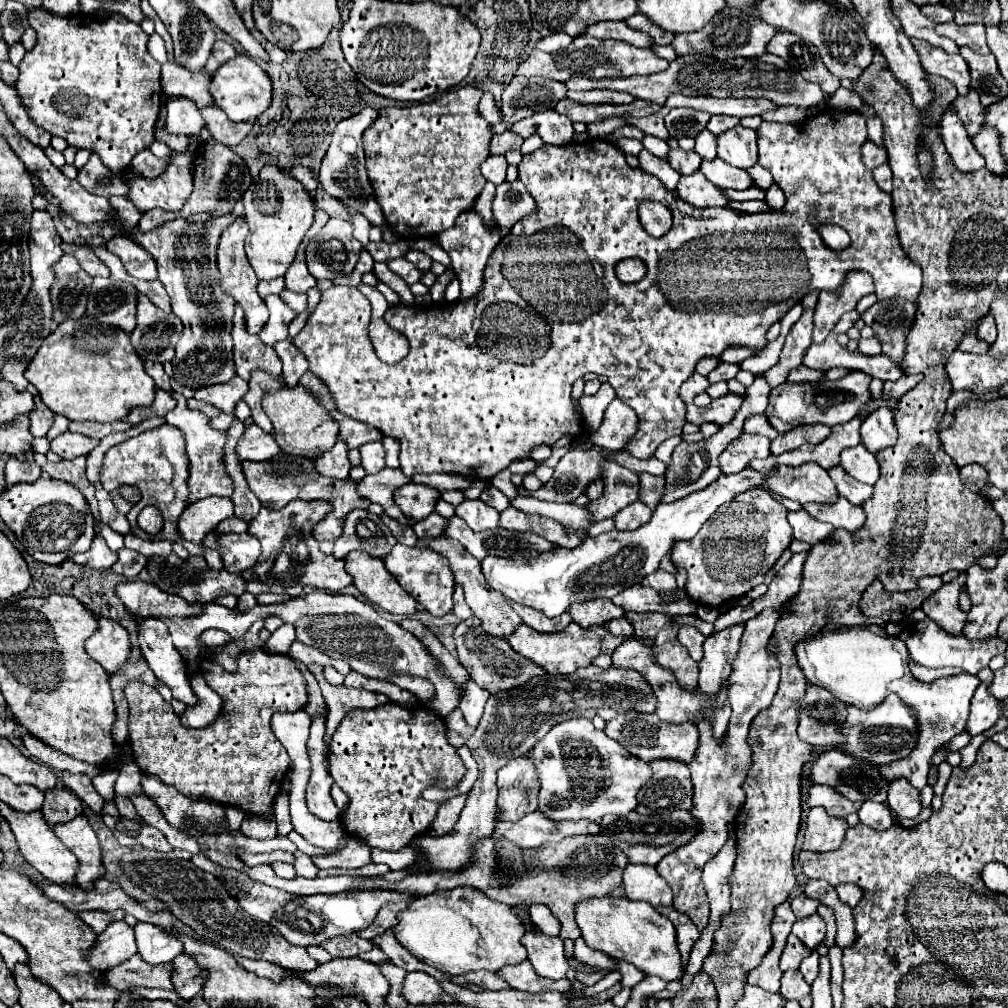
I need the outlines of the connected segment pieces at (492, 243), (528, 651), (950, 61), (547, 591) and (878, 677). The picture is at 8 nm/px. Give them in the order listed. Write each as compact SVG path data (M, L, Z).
M468 210L462 216L458 216L456 226L450 228L450 230L444 230L438 236L440 248L450 254L452 270L460 278L460 284L462 284L462 296L460 298L462 300L478 294L478 290L482 286L482 270L484 270L484 266L488 262L488 256L498 246L498 242L500 242L500 228L498 226L492 226L492 228L486 226L484 220L474 210Z
M570 622L566 626L566 630L562 632L554 632L554 634L542 634L542 632L534 632L530 626L520 624L508 638L508 644L524 658L534 660L536 664L540 664L542 668L546 668L548 674L572 674L578 668L590 666L592 658L596 658L598 654L612 654L614 648L618 644L622 644L626 638L622 640L614 640L614 636L610 636L602 626L592 626L592 628L582 628L576 622Z
M912 40L914 48L920 56L920 62L928 74L942 76L950 80L958 94L966 94L970 88L970 72L966 68L966 60L962 60L960 54L948 54L938 46L932 46L924 40Z
M742 470L740 474L722 474L714 484L710 484L710 488L704 488L702 492L694 492L682 500L676 500L674 504L660 504L654 510L650 522L634 532L612 530L596 538L588 538L574 550L556 548L554 552L544 552L532 562L488 556L482 562L482 574L488 588L504 594L512 602L538 608L550 618L560 616L574 602L614 598L624 588L640 584L646 574L658 570L660 560L670 554L674 542L694 538L720 504L730 502L736 494L756 486L760 478L762 474L754 470Z
M842 626L832 630L822 630L812 638L800 640L794 648L798 668L804 672L806 682L826 688L838 700L852 704L862 710L870 710L882 702L882 694L898 694L902 702L910 708L918 726L918 744L910 756L876 766L878 774L886 784L906 778L916 790L926 786L928 768L932 756L942 750L954 736L966 730L966 720L970 714L970 700L980 686L980 680L972 674L958 674L948 678L938 678L934 682L920 682L912 676L908 666L908 652L898 636L886 634L882 626Z

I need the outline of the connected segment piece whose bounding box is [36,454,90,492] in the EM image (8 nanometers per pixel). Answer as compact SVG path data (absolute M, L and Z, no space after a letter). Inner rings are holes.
M36 454L36 462L40 464L42 472L46 472L52 478L62 478L64 482L70 482L72 486L76 486L80 492L90 490L90 482L86 480L84 474L84 466L86 466L86 456L74 458L74 460L64 460L64 462L48 462L46 456Z

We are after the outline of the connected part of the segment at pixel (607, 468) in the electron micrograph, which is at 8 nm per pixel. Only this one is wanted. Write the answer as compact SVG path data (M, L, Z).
M604 462L602 468L602 480L604 480L604 492L600 500L588 502L588 510L592 512L594 522L612 518L618 510L628 506L638 496L638 476L632 470L626 470L620 464Z

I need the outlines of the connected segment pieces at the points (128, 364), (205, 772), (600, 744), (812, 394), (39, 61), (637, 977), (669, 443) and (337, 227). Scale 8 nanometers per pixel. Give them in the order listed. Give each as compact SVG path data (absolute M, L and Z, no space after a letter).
M90 316L64 320L62 324L58 324L58 328L50 336L46 336L40 350L30 360L24 376L38 390L42 402L54 414L62 414L68 420L116 422L122 420L130 412L130 408L152 404L156 392L154 380L144 370L144 362L136 354L134 346L130 346L130 336L122 328L98 324L98 320Z
M250 648L244 650L236 658L238 670L226 672L218 662L210 656L200 660L200 672L206 684L220 696L222 708L216 720L206 728L188 728L180 722L180 716L174 714L170 702L160 702L160 694L144 684L142 680L130 680L124 688L130 716L128 716L128 730L130 730L130 746L134 752L134 760L144 774L160 778L164 784L174 786L180 794L188 796L190 800L202 802L216 802L224 806L240 808L246 814L260 816L264 820L272 818L272 802L278 794L278 786L284 774L290 770L290 756L278 744L278 738L270 730L270 716L274 712L292 712L304 708L308 702L306 680L296 670L294 660L288 654L272 654L264 648Z
M570 718L556 724L528 752L538 780L538 810L552 822L588 820L596 822L606 814L624 816L636 808L636 792L652 776L648 762L630 756L616 740L592 726L590 718Z
M852 370L846 378L842 380L826 380L818 386L812 384L798 384L798 382L784 382L778 388L774 388L770 392L770 404L766 408L766 416L772 422L776 422L774 418L782 420L784 424L788 424L788 428L796 428L796 426L804 426L804 424L824 424L824 426L836 426L836 424L844 424L848 420L852 420L860 406L866 404L866 400L870 400L870 376Z
M38 8L30 10L28 20L36 30L38 42L26 52L16 82L18 96L28 114L52 136L64 138L74 148L90 148L112 172L122 172L134 154L154 140L154 126L160 112L160 64L146 50L148 34L122 14L114 14L106 20L94 20L90 14L58 18L50 16L44 8Z
M616 960L616 966L618 966L616 970L622 974L622 980L620 980L622 988L632 988L632 986L636 986L636 984L644 978L644 974L642 974L642 972L634 970L634 966L628 966L626 962Z
M674 436L665 440L656 450L655 457L664 463L667 466L671 463L671 454L674 451L675 447L682 442L682 436Z
M332 218L324 232L308 242L306 264L316 280L340 278L354 270L362 244L354 240L350 222Z

